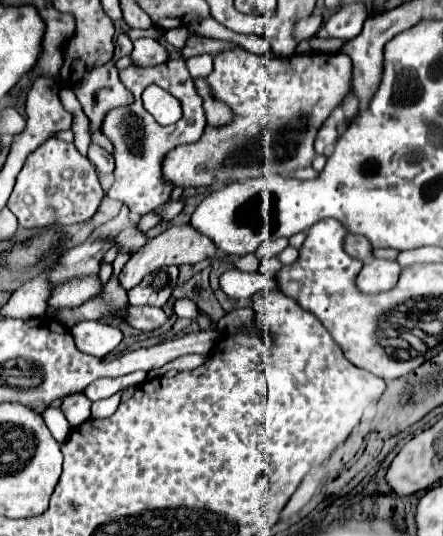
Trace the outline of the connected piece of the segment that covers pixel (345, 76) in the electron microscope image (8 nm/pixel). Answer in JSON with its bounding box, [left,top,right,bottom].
[163,48,351,186]

